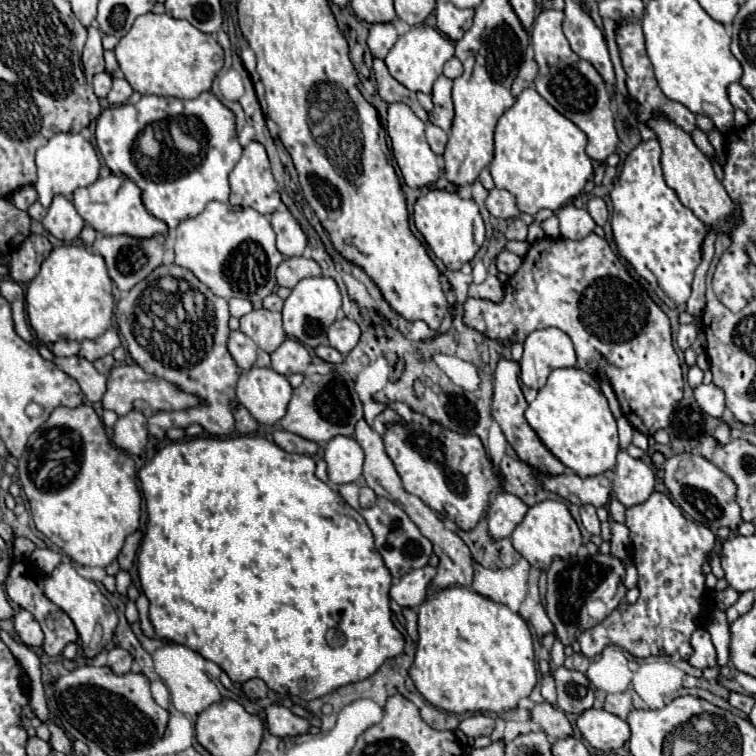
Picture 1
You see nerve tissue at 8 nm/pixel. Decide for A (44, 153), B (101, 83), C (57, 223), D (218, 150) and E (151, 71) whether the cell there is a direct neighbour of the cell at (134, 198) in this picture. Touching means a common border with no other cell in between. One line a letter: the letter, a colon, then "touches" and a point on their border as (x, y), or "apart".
A: touches (84, 185)
B: apart
C: touches (77, 210)
D: touches (141, 198)
E: apart

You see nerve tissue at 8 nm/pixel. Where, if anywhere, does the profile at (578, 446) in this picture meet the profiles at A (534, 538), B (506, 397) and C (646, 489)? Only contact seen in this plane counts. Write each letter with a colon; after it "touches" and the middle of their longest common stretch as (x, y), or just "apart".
A: apart
B: touches (541, 439)
C: touches (616, 458)

